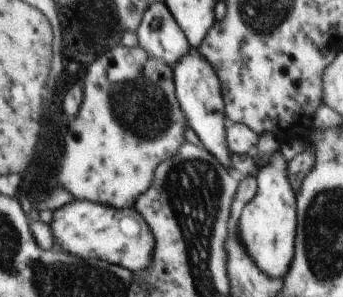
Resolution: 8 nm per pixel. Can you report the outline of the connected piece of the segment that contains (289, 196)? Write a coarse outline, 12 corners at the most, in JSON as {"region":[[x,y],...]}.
{"region":[[278,150],[258,167],[237,231],[255,265],[284,279],[296,192]]}

